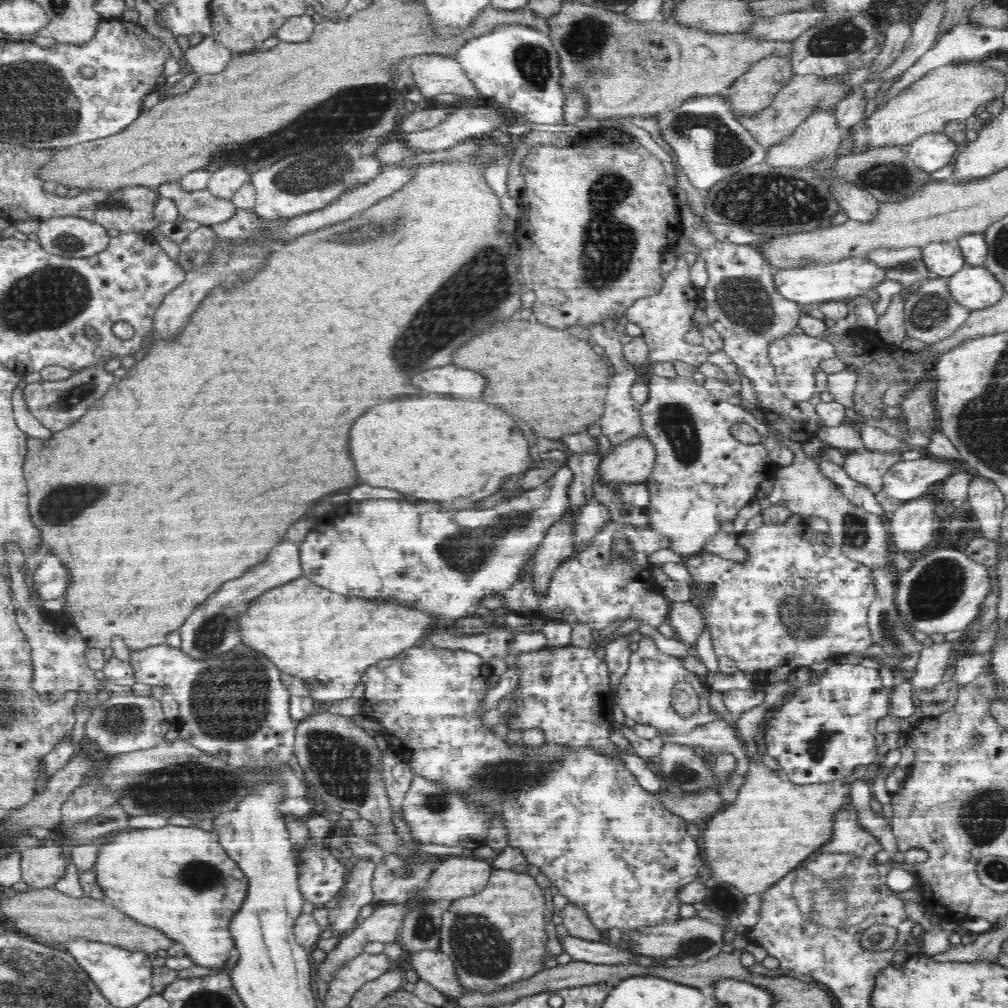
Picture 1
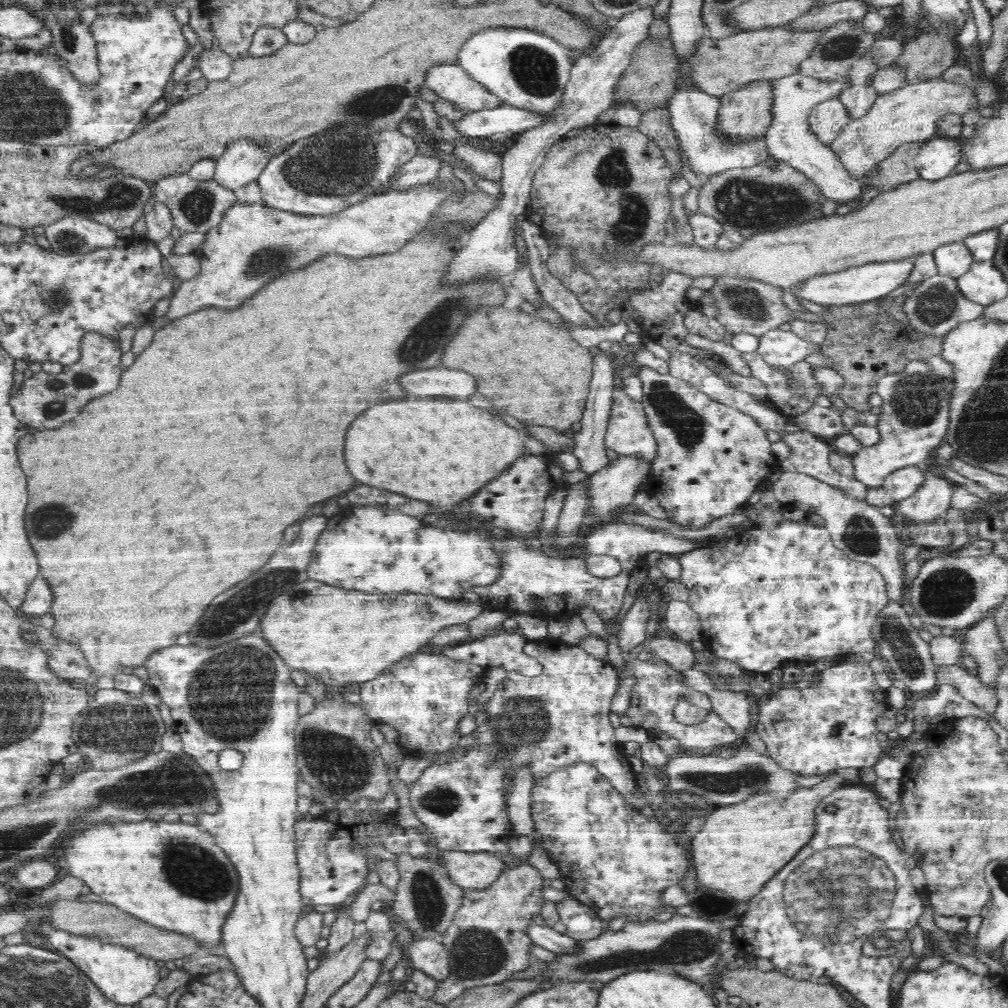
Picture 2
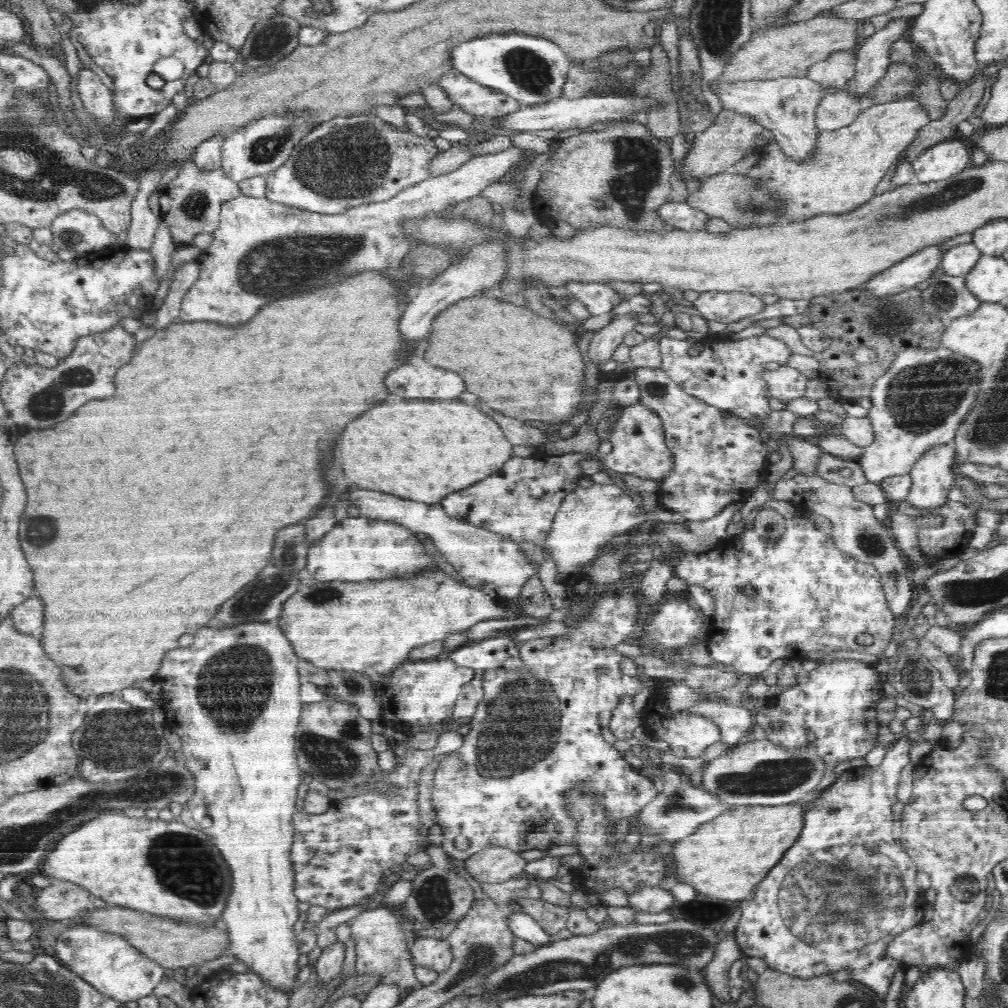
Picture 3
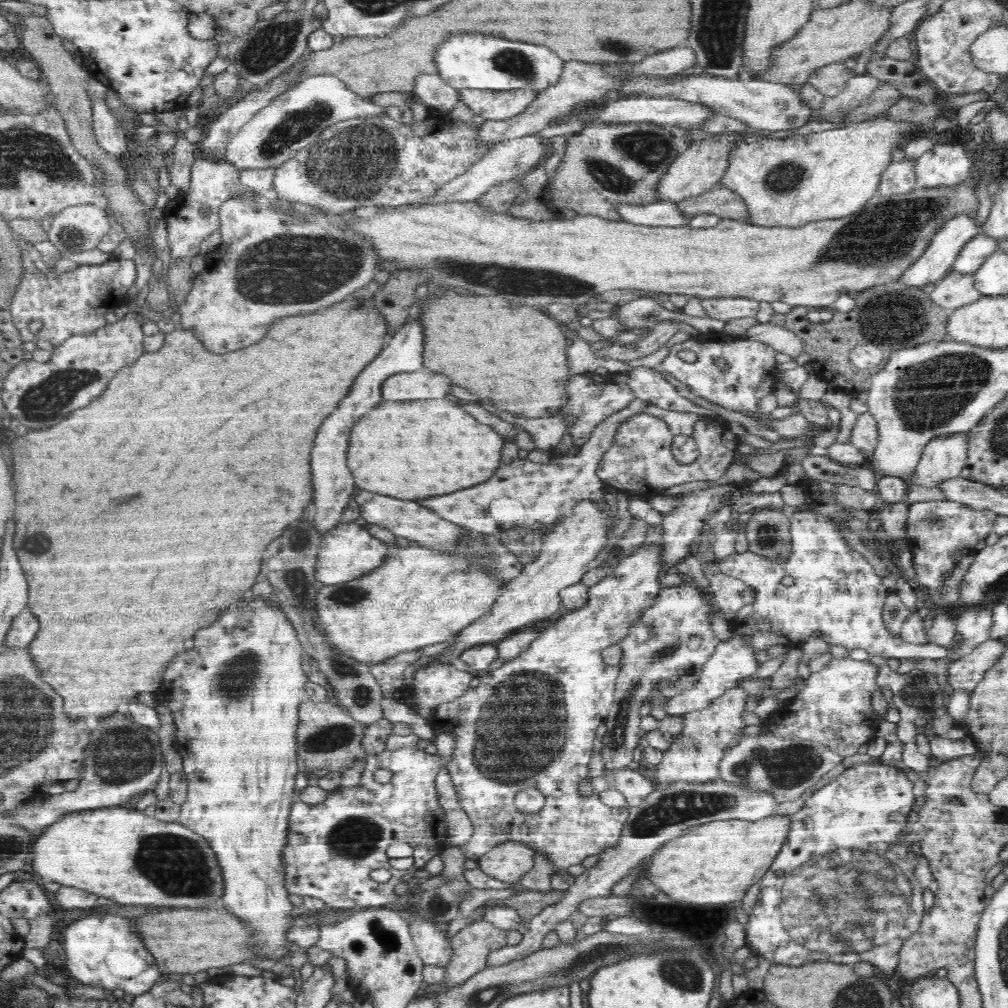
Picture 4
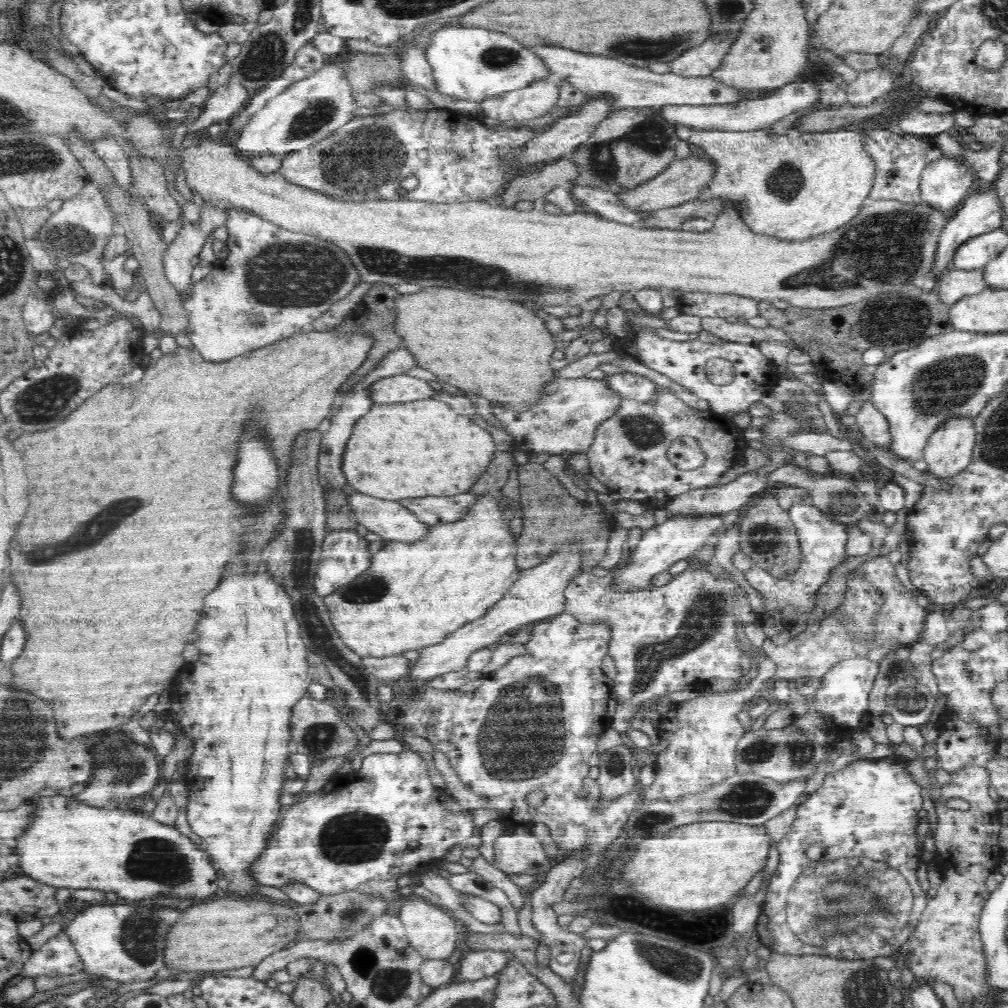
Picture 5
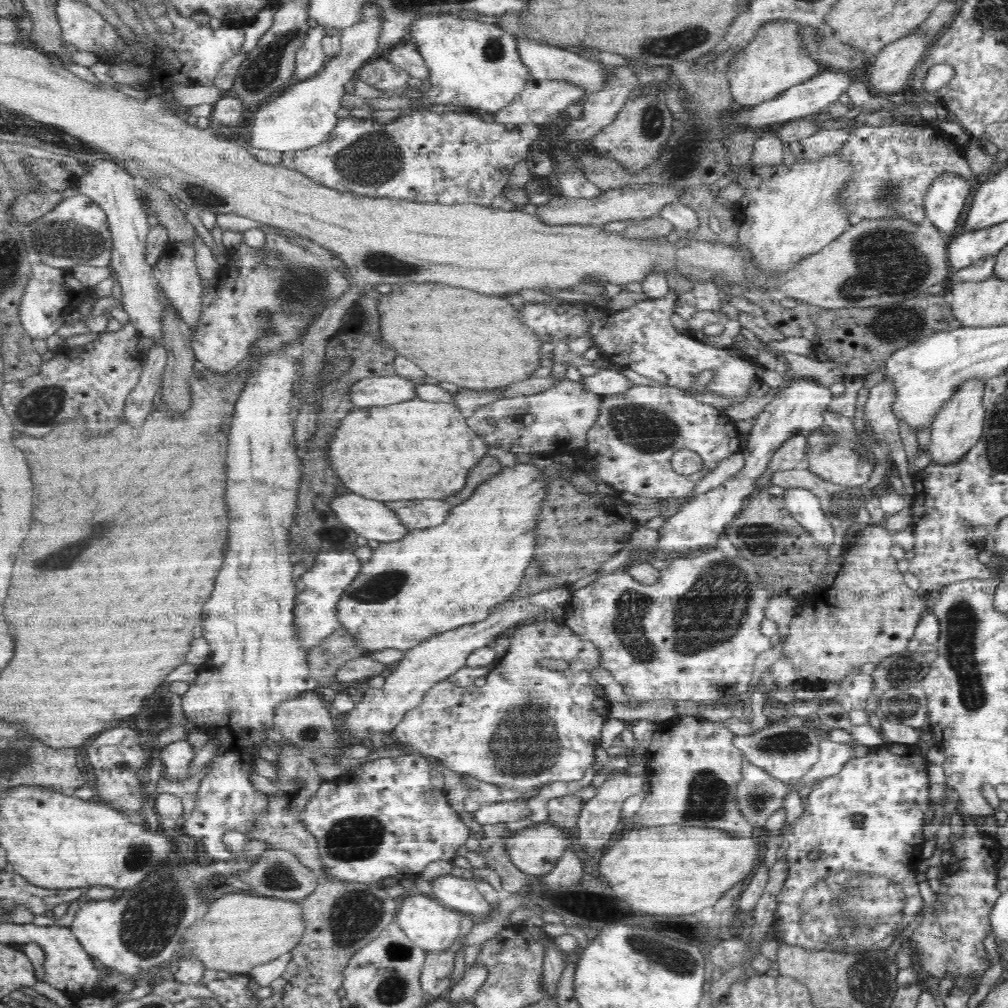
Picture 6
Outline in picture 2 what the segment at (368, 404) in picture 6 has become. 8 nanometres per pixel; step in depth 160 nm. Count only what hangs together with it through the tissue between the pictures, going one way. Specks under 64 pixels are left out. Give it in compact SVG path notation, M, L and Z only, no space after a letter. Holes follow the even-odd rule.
M422 368L398 378L400 386L412 396L448 396L468 398L476 392L476 380L460 370Z

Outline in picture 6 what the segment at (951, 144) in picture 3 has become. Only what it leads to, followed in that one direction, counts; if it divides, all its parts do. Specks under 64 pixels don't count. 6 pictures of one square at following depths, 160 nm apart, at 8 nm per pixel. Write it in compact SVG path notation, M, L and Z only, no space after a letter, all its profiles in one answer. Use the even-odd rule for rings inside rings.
M943 173L924 196L926 221L945 234L956 234L960 218L970 198L970 181L954 173Z

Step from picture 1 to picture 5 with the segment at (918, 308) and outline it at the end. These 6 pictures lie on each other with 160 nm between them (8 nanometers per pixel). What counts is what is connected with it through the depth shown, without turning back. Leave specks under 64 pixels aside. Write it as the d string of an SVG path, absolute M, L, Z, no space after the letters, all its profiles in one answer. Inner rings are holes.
M950 267L936 278L935 288L944 304L952 306L965 296L972 296L986 288L984 269L956 269Z

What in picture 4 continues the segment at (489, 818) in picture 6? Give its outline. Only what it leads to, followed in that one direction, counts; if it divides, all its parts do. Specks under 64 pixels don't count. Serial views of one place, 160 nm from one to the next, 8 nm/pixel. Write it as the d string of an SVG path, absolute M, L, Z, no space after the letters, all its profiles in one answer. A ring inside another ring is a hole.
M417 746L401 747L393 751L384 751L365 758L360 783L357 786L336 788L330 791L320 804L310 805L294 802L290 807L288 834L282 850L282 866L286 878L284 886L290 894L320 898L330 909L376 908L396 900L394 886L400 882L401 870L390 866L386 850L396 842L407 842L414 851L412 870L422 869L434 856L445 848L448 838L448 822L444 817L444 808L440 807L440 796L436 791L434 779L440 770L442 759L437 753L431 755ZM376 770L390 770L392 777L382 784L374 779ZM372 870L390 870L391 879L387 883L378 883L370 878Z

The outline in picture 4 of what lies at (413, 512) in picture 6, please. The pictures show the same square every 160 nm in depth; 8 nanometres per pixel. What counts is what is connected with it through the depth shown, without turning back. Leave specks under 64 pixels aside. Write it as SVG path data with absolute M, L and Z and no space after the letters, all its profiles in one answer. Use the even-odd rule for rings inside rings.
M638 398L634 399L626 408L623 408L622 410L618 410L618 412L614 412L612 416L608 416L606 420L602 420L594 430L592 430L592 434L590 434L590 438L588 438L588 442L582 446L579 453L576 455L564 455L562 457L556 457L553 458L548 464L543 463L534 463L532 461L529 461L528 459L519 459L518 456L514 456L512 458L512 462L510 464L506 464L506 466L499 467L498 470L494 473L494 476L491 476L488 480L476 484L472 486L472 488L468 488L468 490L460 490L460 492L452 492L452 494L448 494L448 496L430 496L430 498L422 498L422 500L416 500L416 504L420 504L420 506L426 506L426 508L430 508L430 510L434 514L438 514L440 518L443 518L444 520L447 520L448 522L452 522L454 524L457 524L458 526L465 527L466 529L469 529L472 532L475 533L481 533L481 534L489 534L492 535L495 532L502 532L503 530L510 530L511 528L516 527L522 527L522 528L528 528L528 529L534 529L530 528L530 526L520 526L520 524L528 524L528 522L540 522L539 528L542 528L542 526L549 527L550 525L554 525L556 522L558 522L563 517L569 515L572 511L572 508L576 506L579 502L582 502L582 500L602 500L604 491L602 491L603 487L606 486L606 484L600 480L600 477L596 474L596 470L598 468L598 463L601 461L602 455L610 448L610 445L612 444L616 429L618 428L618 425L620 423L623 423L625 420L628 420L631 416L638 415L638 414L650 414L652 416L660 417L660 419L664 420L666 424L669 426L670 430L673 432L674 436L686 436L687 438L691 438L693 434L693 426L698 422L699 420L702 420L705 416L691 413L691 412L674 412L671 410L666 410L664 408L658 408L657 406L654 406L653 404L650 404L648 401L643 401Z

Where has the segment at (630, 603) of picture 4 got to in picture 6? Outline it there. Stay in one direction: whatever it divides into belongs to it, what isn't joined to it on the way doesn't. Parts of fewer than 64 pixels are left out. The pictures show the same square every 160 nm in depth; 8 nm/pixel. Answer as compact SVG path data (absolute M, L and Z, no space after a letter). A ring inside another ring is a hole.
M799 378L790 381L786 388L778 389L774 400L757 415L749 432L747 444L742 449L743 468L718 487L690 498L682 504L680 510L670 516L664 526L658 530L659 541L657 546L651 548L652 557L670 560L674 557L688 556L688 554L692 554L692 550L715 546L718 539L724 536L726 526L742 510L747 498L758 491L756 490L756 482L766 472L774 452L780 448L783 442L788 440L788 437L797 432L802 432L807 436L814 429L823 426L822 413L828 409L832 398L832 391L829 387L818 385L818 382L812 379ZM551 617L543 622L527 622L518 628L512 630L510 634L511 646L508 648L505 656L501 658L494 668L489 668L485 672L486 683L481 687L472 684L468 687L459 687L452 684L448 679L438 681L426 694L422 702L412 711L406 712L403 720L394 728L392 737L395 739L395 744L400 745L409 752L422 754L424 757L431 759L433 762L440 762L439 767L444 767L446 771L454 771L462 776L467 776L478 781L492 783L502 789L516 790L520 792L537 792L546 784L550 784L556 780L577 782L580 780L586 770L592 767L595 761L595 750L601 744L601 730L604 728L604 714L609 708L604 706L584 706L588 704L588 698L592 698L592 702L600 700L604 702L605 692L604 687L594 682L589 675L589 670L600 666L600 651L596 646L588 641L576 637L566 624L558 625ZM540 660L564 660L568 662L568 668L565 670L551 670L540 665ZM576 796L551 798L544 811L548 812L547 822L558 825L560 830L572 831L577 828L577 820L581 813L582 800Z

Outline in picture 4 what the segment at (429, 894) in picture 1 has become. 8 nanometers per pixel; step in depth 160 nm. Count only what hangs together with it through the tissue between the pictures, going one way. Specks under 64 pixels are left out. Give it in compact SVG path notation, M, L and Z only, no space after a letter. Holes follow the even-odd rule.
M506 841L492 847L477 863L484 874L517 885L518 880L534 868L535 852L524 843Z

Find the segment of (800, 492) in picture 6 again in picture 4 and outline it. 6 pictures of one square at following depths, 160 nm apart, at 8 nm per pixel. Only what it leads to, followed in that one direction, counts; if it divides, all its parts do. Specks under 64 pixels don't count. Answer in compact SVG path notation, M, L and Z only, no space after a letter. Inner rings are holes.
M797 510L789 517L790 530L792 536L792 556L790 560L784 560L786 564L780 570L780 564L772 562L763 556L758 556L753 552L745 551L743 553L734 552L726 560L716 562L720 572L725 575L738 578L751 589L754 589L755 598L752 604L748 604L740 609L734 620L729 622L733 637L727 642L721 642L710 659L706 660L704 668L701 670L699 680L693 688L686 689L682 694L666 700L665 710L668 715L684 716L688 712L700 711L708 708L708 705L719 696L724 694L725 690L736 687L738 680L749 677L754 674L760 666L756 662L756 652L767 651L771 646L782 645L785 647L800 647L814 634L821 632L822 637L828 645L838 645L847 650L864 649L871 657L882 657L882 659L942 659L953 660L957 655L964 656L972 653L978 646L991 643L990 628L993 625L993 610L983 609L965 609L955 620L957 635L959 639L956 649L936 644L928 643L922 646L908 644L904 642L901 636L894 637L890 635L884 625L882 612L886 598L887 589L883 586L883 578L876 575L874 567L862 557L862 554L854 551L838 527L813 511ZM786 576L794 578L796 584L793 586L783 586L782 579Z

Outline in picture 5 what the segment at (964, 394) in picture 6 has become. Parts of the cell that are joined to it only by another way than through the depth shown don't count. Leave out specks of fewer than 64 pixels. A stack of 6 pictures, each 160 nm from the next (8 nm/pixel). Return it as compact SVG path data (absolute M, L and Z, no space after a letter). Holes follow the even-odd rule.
M951 418L930 435L923 450L924 469L938 478L957 475L971 463L975 444L974 418Z

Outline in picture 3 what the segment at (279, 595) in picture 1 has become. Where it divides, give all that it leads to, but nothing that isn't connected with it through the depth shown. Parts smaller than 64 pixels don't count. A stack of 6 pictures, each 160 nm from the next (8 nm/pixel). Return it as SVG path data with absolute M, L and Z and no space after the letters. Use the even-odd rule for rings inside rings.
M434 569L428 576L407 574L394 577L394 580L364 580L364 582L321 582L306 579L285 604L282 620L278 622L284 635L290 640L296 656L312 662L322 669L352 670L370 678L390 673L392 668L407 661L414 648L446 639L454 632L466 629L489 619L506 616L504 608L486 595L465 582L458 582L442 569Z

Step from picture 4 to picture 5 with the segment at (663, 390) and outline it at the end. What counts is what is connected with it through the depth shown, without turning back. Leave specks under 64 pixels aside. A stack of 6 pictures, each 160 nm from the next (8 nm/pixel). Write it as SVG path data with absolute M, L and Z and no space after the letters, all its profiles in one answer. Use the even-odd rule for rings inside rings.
M622 372L622 374L612 374L604 378L606 384L617 392L623 399L632 399L648 402L652 400L659 390L658 385L644 376Z

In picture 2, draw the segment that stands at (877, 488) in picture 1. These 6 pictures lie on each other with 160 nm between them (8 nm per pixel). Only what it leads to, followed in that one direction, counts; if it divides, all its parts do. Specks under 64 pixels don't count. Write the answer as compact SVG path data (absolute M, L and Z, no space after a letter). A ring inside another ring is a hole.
M942 355L931 356L924 360L911 360L902 372L887 374L877 382L875 390L882 398L881 411L876 427L880 433L880 440L872 446L862 447L860 452L852 456L854 477L868 487L882 487L886 476L906 468L930 461L930 451L939 449L945 442L944 436L948 432L950 420L950 398L954 392L955 368L952 363L944 360Z

